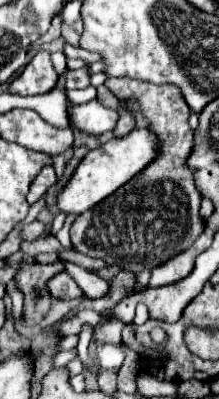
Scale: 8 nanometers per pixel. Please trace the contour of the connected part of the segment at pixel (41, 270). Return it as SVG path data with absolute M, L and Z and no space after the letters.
M62 260L54 262L54 264L32 264L32 266L22 266L16 274L16 286L22 290L24 294L24 316L26 316L26 324L34 326L38 324L48 308L50 308L50 292L46 290L46 282L64 270Z

